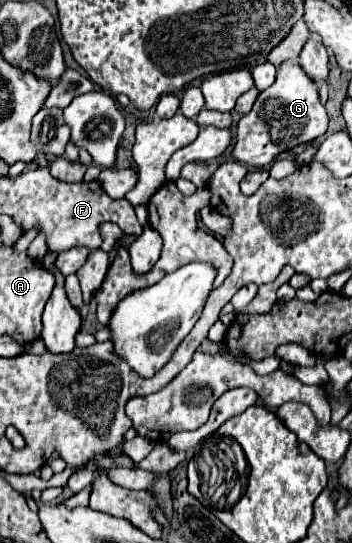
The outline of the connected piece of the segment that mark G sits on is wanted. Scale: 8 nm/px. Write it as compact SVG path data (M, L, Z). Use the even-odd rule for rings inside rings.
M284 63L276 81L258 95L252 111L240 119L232 155L246 165L268 167L280 153L324 135L326 127L328 115L318 97L318 83L310 81L298 63Z

